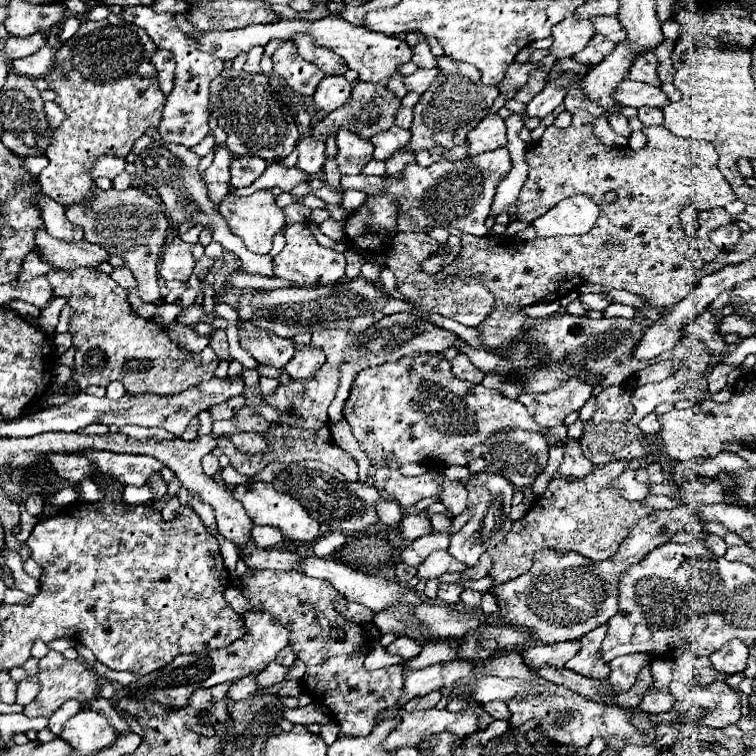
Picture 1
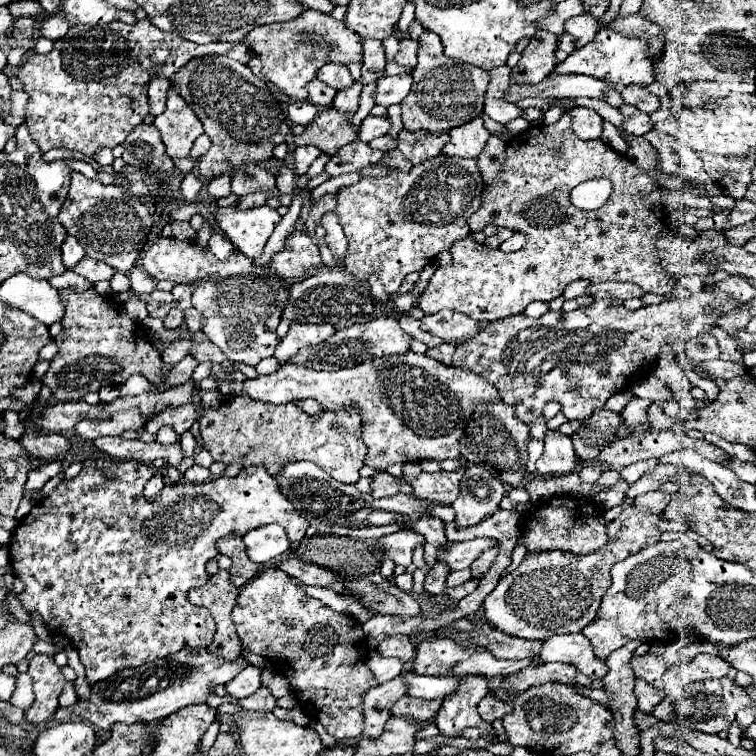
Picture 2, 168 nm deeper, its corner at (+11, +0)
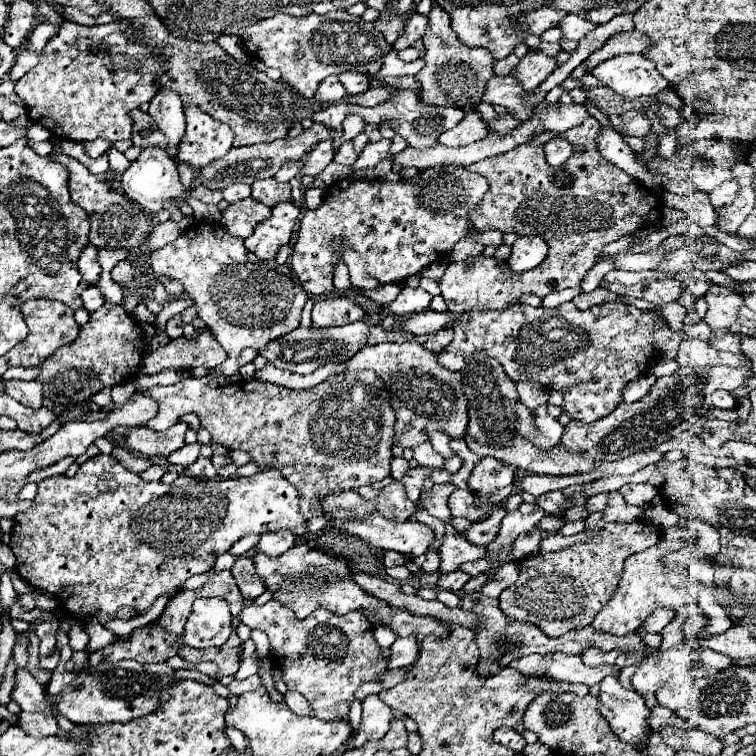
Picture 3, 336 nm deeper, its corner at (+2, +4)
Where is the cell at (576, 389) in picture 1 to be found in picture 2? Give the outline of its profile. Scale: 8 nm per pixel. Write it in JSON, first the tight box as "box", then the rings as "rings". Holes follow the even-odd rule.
{"box":[453,299,685,423],"rings":[[[601,299],[589,307],[581,307],[571,313],[547,311],[539,319],[529,319],[525,315],[505,317],[487,323],[473,339],[461,343],[453,355],[453,367],[469,369],[497,387],[501,399],[515,409],[515,415],[523,423],[537,421],[537,417],[543,415],[543,407],[547,401],[561,403],[561,413],[567,419],[585,421],[595,409],[601,409],[613,393],[621,391],[623,387],[629,389],[631,383],[639,383],[659,359],[663,347],[671,347],[675,341],[679,341],[681,335],[685,335],[677,333],[677,327],[673,327],[673,311],[659,311],[669,309],[669,305],[675,303],[671,301],[661,307],[651,305],[629,311],[623,305],[613,305],[611,299]],[[535,363],[555,363],[555,367],[551,367],[549,371],[535,371]]]}

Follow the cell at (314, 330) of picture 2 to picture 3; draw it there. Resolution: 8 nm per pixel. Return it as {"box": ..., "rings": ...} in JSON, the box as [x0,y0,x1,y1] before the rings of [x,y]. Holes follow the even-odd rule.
{"box":[312,297,366,327],"rings":[[[326,297],[316,301],[312,309],[314,327],[340,327],[352,321],[360,321],[366,311],[348,297]]]}

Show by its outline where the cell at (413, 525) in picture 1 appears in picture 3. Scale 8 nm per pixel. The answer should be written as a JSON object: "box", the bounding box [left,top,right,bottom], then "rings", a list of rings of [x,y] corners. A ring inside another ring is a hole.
{"box":[464,507,506,545],"rings":[[[498,507],[496,511],[492,511],[492,515],[488,515],[484,521],[478,521],[478,523],[472,523],[472,527],[464,533],[466,539],[474,545],[486,545],[486,543],[492,543],[494,541],[494,535],[498,535],[498,527],[502,523],[506,515],[506,509],[504,507]]]}

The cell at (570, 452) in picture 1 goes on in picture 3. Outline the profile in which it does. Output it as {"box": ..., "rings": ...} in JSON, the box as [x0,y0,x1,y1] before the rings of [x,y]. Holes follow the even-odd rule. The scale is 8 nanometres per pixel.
{"box":[532,411,562,449],"rings":[[[536,411],[534,413],[534,427],[536,427],[536,437],[532,439],[532,443],[538,449],[550,449],[554,445],[560,443],[562,437],[562,425],[548,415],[548,411]]]}

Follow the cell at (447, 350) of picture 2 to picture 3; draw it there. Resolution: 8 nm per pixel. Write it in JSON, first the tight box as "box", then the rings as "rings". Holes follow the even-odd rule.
{"box":[422,325,454,353],"rings":[[[448,325],[448,327],[444,327],[444,329],[440,329],[440,331],[432,333],[432,335],[428,335],[428,339],[426,339],[422,345],[428,347],[428,351],[438,353],[438,351],[442,351],[442,347],[446,347],[446,345],[450,343],[452,337],[454,337],[454,335],[452,335],[452,327]]]}

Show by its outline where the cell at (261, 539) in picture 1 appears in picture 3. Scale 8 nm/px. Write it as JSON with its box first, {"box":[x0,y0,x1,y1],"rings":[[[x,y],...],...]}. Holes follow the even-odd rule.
{"box":[248,529,294,557],"rings":[[[288,529],[276,531],[276,533],[264,533],[260,537],[260,543],[248,551],[248,555],[256,555],[256,553],[266,553],[268,557],[276,557],[282,555],[284,551],[288,551],[294,545],[294,535]]]}

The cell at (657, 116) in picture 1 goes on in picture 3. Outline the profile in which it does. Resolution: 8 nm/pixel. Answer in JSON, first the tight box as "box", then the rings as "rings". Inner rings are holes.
{"box":[622,111,650,137],"rings":[[[628,111],[622,115],[622,135],[630,135],[630,137],[644,137],[650,131],[650,121],[646,115],[638,113],[638,111]]]}

